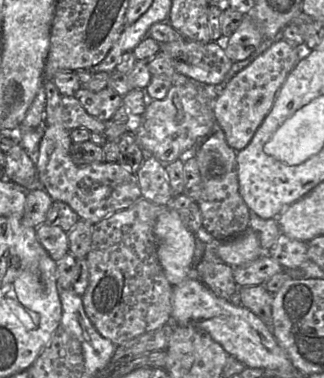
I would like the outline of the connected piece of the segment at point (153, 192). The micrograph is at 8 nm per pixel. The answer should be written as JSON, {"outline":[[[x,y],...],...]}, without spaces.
{"outline":[[[146,156],[136,176],[144,199],[157,205],[169,206],[173,195],[162,163],[153,156]]]}

